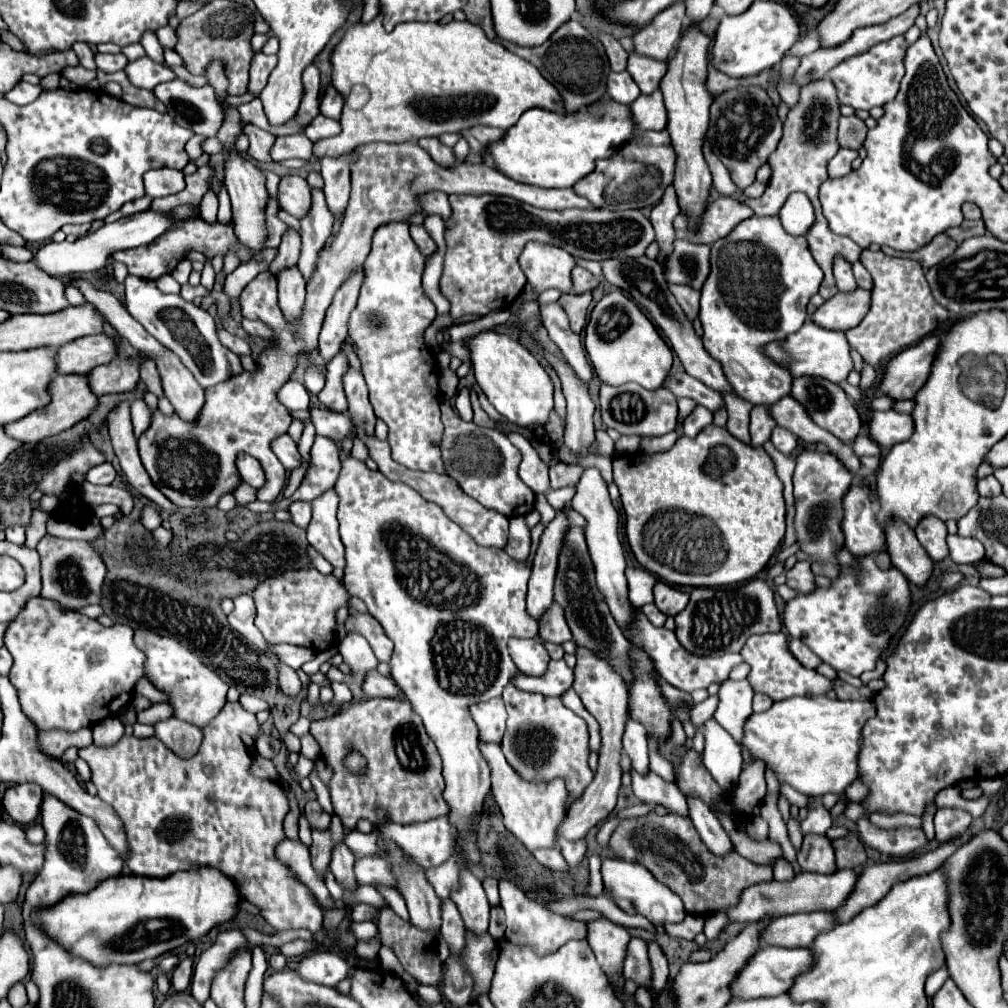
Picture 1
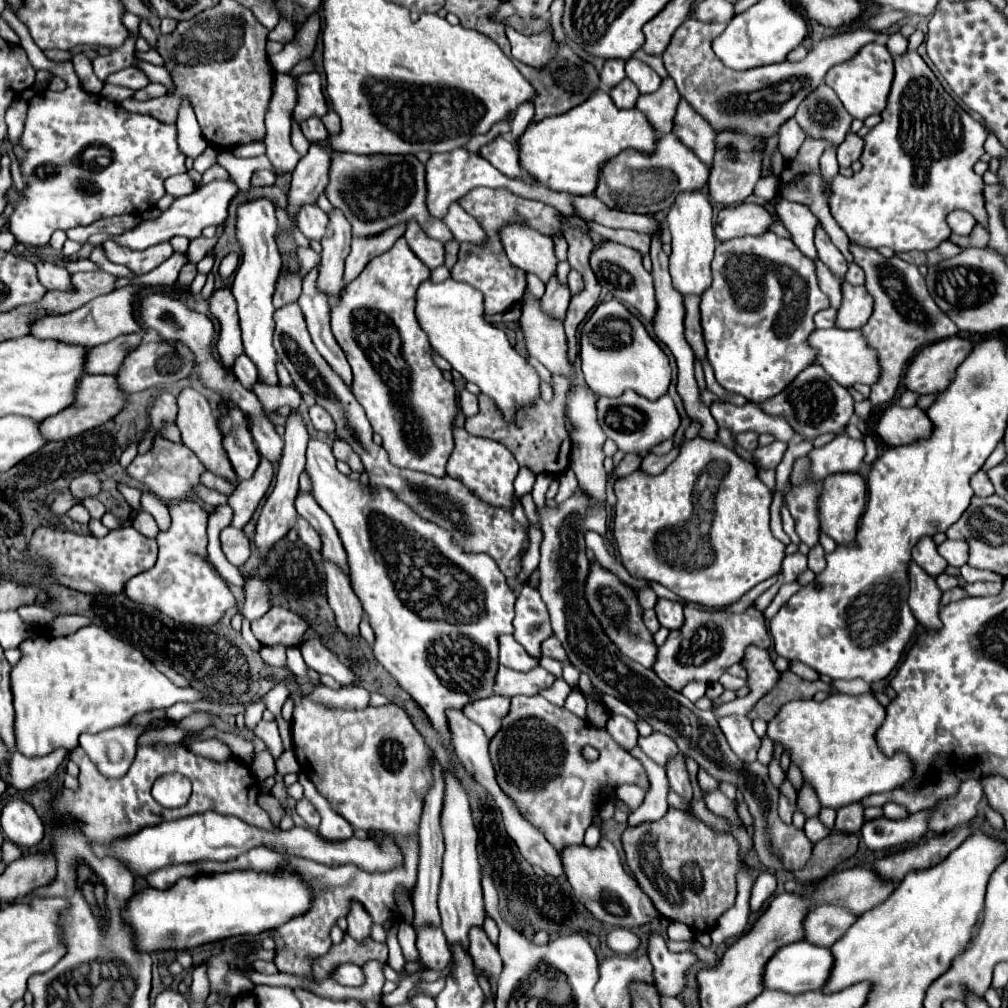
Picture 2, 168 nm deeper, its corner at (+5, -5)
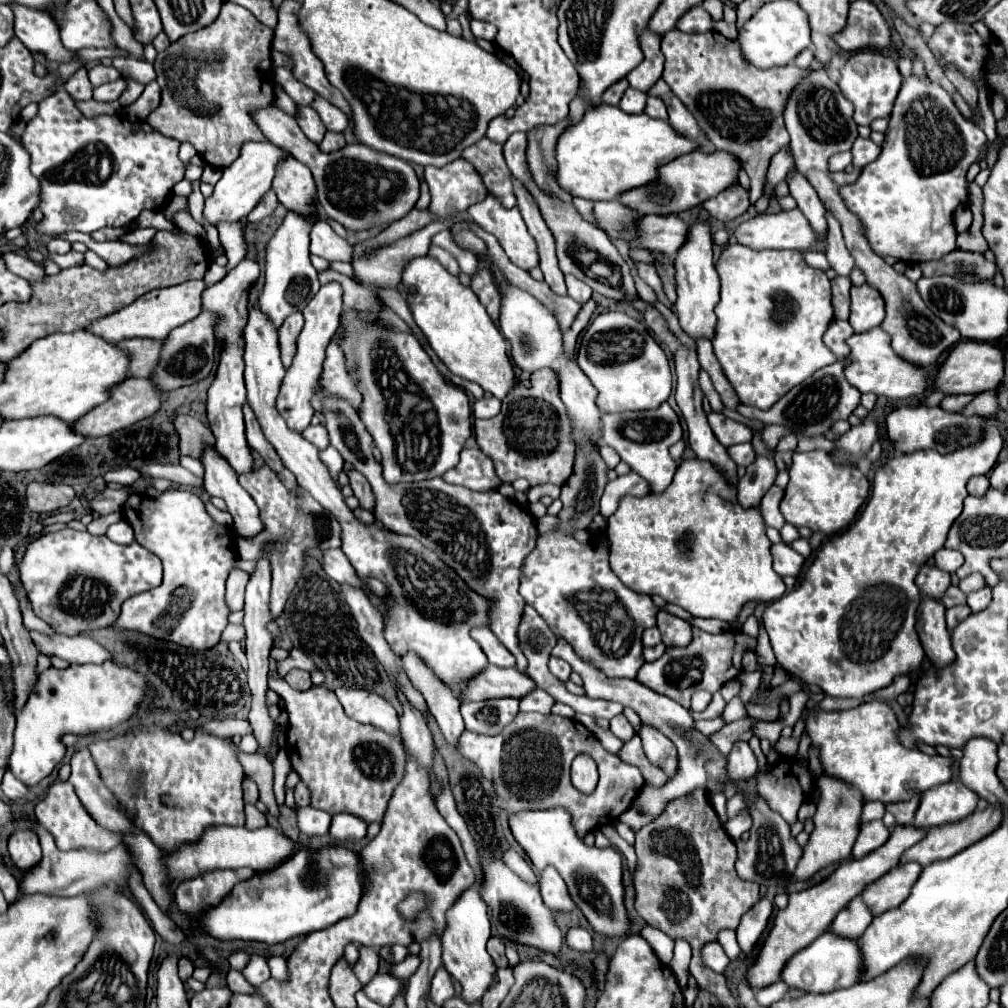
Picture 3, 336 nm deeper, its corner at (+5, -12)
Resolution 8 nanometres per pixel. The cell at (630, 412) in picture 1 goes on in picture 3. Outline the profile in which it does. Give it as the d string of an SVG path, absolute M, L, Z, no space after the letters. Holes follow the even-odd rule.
M664 402L654 410L622 412L602 416L602 440L612 446L620 458L642 478L650 482L652 492L662 492L672 482L676 462L670 458L668 448L682 438L682 428L676 412Z

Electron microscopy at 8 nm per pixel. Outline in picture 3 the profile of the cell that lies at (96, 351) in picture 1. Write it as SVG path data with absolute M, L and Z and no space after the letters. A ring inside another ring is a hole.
M132 338L122 340L120 350L126 350L130 358L130 378L148 378L158 362L158 350L162 348L162 340L150 340L150 338Z

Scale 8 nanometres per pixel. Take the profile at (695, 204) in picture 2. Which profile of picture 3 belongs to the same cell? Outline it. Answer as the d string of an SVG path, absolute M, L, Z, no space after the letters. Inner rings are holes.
M696 220L688 226L686 242L680 246L674 258L674 278L676 278L676 316L680 320L680 328L690 336L690 338L712 338L714 336L714 306L718 304L720 298L720 278L714 268L712 260L712 232L710 232L710 222L708 220Z

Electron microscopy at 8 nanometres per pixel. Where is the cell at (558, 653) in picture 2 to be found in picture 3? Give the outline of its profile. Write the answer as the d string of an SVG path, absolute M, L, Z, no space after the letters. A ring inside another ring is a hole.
M552 656L550 658L550 662L548 662L548 668L550 668L550 672L558 678L558 680L568 680L568 676L570 676L570 666L568 666L568 662L564 662L562 658L556 658L556 656Z

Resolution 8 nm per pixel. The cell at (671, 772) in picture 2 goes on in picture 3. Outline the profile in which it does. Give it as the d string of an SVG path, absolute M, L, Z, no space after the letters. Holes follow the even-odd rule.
M644 724L640 728L640 738L642 738L644 752L646 752L648 760L654 766L662 768L668 778L676 776L676 772L678 772L678 752L674 750L672 742L664 734L658 734L658 730L654 730L652 726L644 726Z

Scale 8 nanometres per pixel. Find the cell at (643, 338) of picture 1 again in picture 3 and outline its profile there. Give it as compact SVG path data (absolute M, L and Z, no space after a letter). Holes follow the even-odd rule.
M604 312L592 320L592 324L588 326L582 338L582 348L577 353L576 362L582 368L582 372L590 378L594 388L598 390L598 408L602 412L658 408L662 402L668 400L672 392L670 362L664 350L654 342L654 338L648 334L644 324L640 324L638 320L630 318L624 312ZM608 332L614 332L614 334L608 334ZM624 338L630 338L632 342L622 342Z

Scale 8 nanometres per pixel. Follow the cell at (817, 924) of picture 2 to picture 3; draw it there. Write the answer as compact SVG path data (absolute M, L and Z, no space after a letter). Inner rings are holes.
M854 898L846 908L842 908L836 916L836 920L830 924L828 930L832 930L834 934L842 936L842 938L860 938L864 934L864 930L870 926L872 922L872 914L870 910L866 910L866 904L860 898Z

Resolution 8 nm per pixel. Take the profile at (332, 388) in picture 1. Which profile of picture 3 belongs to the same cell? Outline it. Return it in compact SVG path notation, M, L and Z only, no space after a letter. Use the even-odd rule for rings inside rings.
M318 424L318 426L308 426L308 428L302 432L302 436L304 436L306 440L314 442L320 450L324 450L324 448L328 446L328 434L326 434L326 428L324 428L322 424Z

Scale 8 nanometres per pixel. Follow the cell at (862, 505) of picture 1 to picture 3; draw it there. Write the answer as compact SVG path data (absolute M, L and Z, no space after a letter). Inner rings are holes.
M824 450L804 454L796 452L788 472L790 482L780 506L784 518L796 526L810 528L812 532L824 532L826 536L834 536L846 530L856 520L856 514L870 492L870 484L858 468L834 464L830 454Z

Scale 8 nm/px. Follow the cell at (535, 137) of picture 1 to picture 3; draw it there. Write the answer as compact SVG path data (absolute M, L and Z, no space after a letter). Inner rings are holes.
M598 104L598 106L586 106L584 118L578 124L568 126L556 140L554 156L556 156L556 170L554 180L572 196L580 196L590 202L602 202L602 200L614 200L620 192L626 192L634 186L644 186L646 182L654 182L658 178L658 168L672 158L678 158L682 154L688 154L696 150L694 142L680 136L668 122L654 120L646 114L626 114L618 106L610 104Z

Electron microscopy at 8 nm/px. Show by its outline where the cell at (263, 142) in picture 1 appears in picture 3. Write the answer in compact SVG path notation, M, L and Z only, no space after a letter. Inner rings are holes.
M268 190L266 192L266 196L258 202L258 206L248 214L248 220L254 224L254 222L258 222L258 220L262 220L262 218L266 218L266 216L270 216L272 212L274 212L274 208L276 208L276 204L278 204L278 200L276 200L276 194L272 192L272 190Z

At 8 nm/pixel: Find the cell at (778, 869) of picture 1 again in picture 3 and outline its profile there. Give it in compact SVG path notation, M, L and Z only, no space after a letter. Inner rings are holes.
M760 898L756 902L756 906L752 906L740 920L740 926L736 928L738 934L738 944L744 952L750 952L752 946L758 942L758 938L762 936L768 918L772 914L772 902L766 898Z

